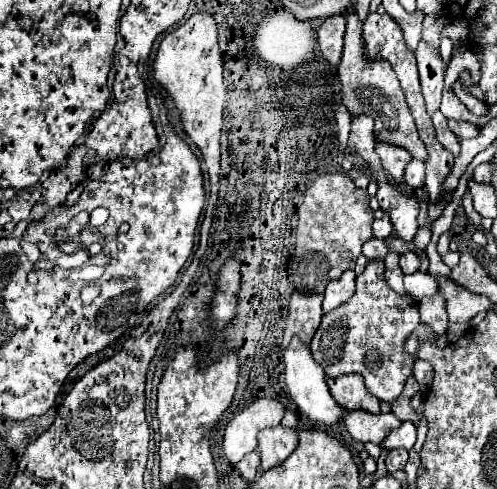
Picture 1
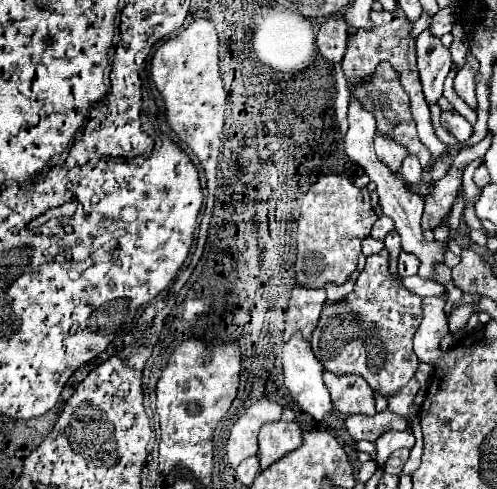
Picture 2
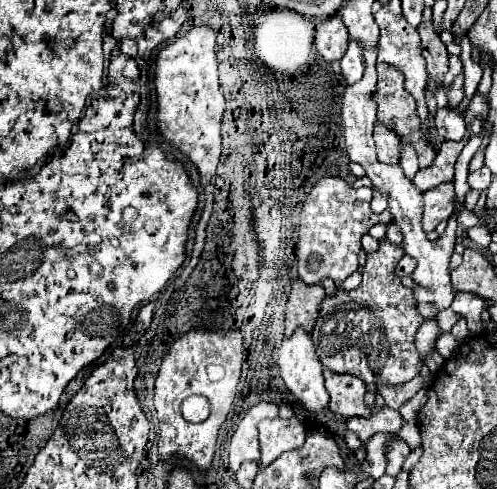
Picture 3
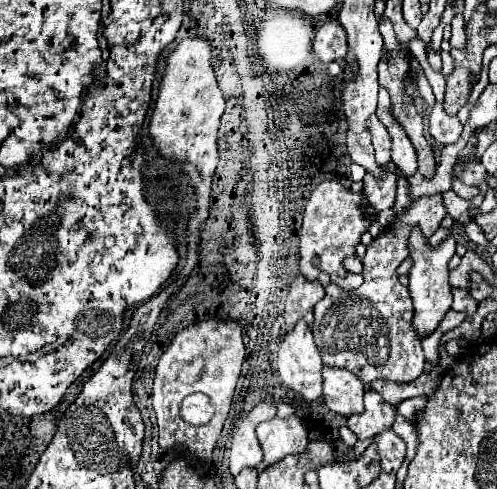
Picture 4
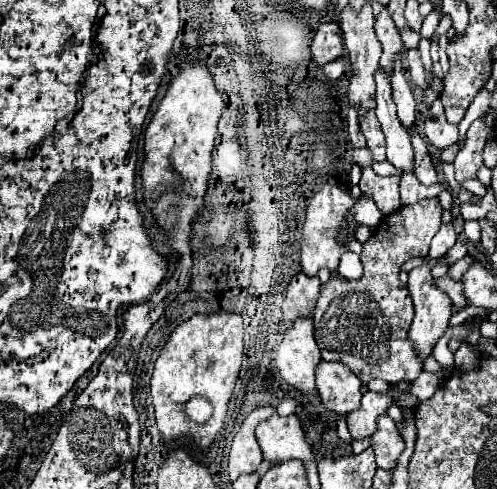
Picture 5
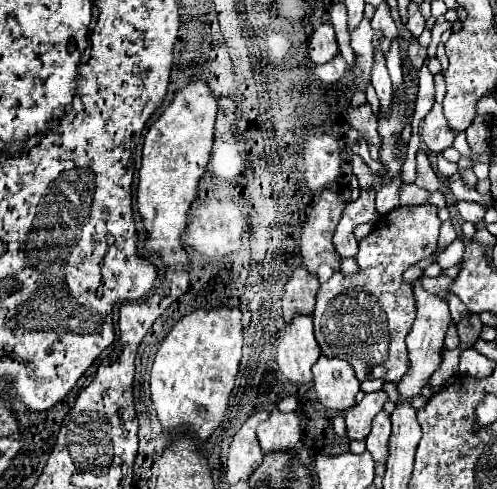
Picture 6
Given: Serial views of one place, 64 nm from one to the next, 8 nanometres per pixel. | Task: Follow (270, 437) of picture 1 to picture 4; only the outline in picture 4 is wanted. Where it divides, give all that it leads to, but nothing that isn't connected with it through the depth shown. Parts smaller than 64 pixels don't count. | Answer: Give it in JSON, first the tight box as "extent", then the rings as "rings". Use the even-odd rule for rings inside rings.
{"extent":[256,416,308,466],"rings":[[[296,416],[266,420],[258,424],[256,434],[264,450],[264,460],[262,460],[264,466],[274,464],[288,454],[304,452],[308,444],[306,428]]]}

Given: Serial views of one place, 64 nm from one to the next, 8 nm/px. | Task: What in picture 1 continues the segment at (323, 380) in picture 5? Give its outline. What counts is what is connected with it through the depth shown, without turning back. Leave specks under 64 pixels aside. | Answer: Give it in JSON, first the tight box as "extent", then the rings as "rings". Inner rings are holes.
{"extent":[330,374,380,412],"rings":[[[344,374],[338,378],[330,378],[330,392],[338,404],[344,404],[346,410],[366,410],[380,412],[380,400],[366,392],[364,378],[360,374]]]}

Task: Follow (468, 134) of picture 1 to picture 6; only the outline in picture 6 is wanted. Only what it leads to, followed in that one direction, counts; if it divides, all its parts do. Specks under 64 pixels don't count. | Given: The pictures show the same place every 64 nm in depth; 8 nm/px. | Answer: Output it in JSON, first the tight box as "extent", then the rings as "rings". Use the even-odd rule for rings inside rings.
{"extent":[422,102,454,152],"rings":[[[434,102],[432,110],[424,118],[422,140],[434,152],[442,152],[442,150],[450,148],[452,142],[454,142],[454,132],[446,124],[446,118],[444,118],[444,112],[442,112],[442,104],[438,104],[438,102]]]}

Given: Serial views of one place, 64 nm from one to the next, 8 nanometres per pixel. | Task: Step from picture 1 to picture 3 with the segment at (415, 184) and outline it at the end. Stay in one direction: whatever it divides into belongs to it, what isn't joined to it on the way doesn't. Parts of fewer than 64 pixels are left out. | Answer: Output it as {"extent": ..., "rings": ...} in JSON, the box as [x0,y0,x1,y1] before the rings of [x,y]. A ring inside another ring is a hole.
{"extent":[400,142,418,180],"rings":[[[402,142],[402,152],[400,152],[400,166],[402,166],[404,174],[408,176],[408,180],[414,180],[414,176],[418,172],[418,158],[416,158],[414,148],[410,148],[404,142]]]}

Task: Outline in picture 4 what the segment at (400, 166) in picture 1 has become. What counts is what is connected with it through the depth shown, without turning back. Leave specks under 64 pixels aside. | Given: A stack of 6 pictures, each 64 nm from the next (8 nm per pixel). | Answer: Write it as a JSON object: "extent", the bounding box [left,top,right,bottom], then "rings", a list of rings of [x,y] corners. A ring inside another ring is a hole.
{"extent":[368,114,392,164],"rings":[[[376,114],[368,120],[368,128],[370,128],[372,144],[374,144],[374,150],[376,150],[376,162],[378,164],[392,162],[392,138],[390,138],[388,130],[384,128],[384,124],[378,120]]]}

